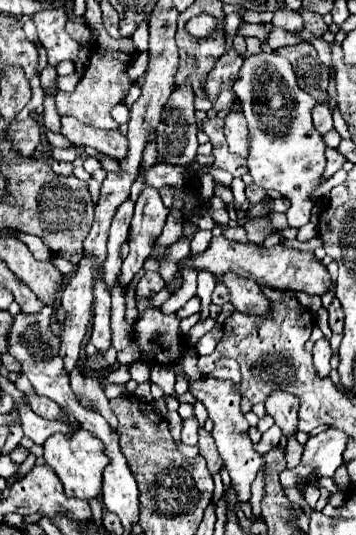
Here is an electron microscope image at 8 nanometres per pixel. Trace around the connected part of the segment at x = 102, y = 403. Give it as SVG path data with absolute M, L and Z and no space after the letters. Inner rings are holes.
M78 368L70 372L70 386L78 398L78 402L86 408L86 410L96 410L100 412L110 428L116 432L118 430L118 420L114 416L114 412L110 410L110 404L108 404L108 398L104 396L104 390L100 388L100 380L96 374L82 374Z

